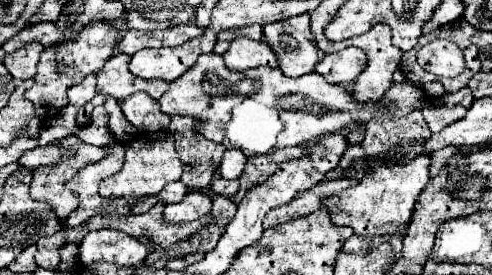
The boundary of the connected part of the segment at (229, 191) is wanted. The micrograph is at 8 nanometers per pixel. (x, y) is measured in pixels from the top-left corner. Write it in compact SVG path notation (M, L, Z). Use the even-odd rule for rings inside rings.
M215 178L211 184L211 190L219 196L233 196L239 190L239 180L227 180L227 178Z

